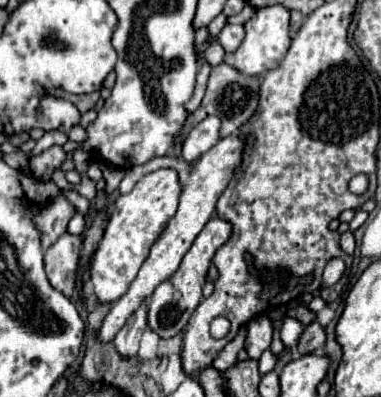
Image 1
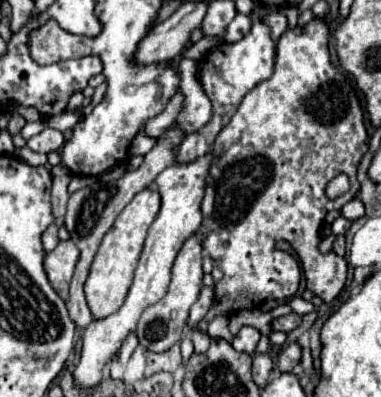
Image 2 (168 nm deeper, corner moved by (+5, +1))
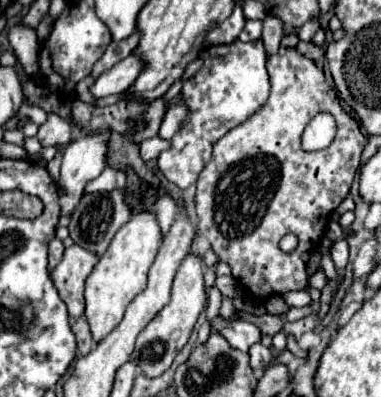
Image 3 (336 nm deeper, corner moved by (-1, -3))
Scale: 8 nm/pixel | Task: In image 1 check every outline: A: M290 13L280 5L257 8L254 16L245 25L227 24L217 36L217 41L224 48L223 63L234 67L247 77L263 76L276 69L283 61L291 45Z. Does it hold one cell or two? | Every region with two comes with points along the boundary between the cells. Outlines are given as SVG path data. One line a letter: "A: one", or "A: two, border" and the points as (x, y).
A: two, border (244, 25), (244, 36), (239, 45), (233, 51), (225, 53)

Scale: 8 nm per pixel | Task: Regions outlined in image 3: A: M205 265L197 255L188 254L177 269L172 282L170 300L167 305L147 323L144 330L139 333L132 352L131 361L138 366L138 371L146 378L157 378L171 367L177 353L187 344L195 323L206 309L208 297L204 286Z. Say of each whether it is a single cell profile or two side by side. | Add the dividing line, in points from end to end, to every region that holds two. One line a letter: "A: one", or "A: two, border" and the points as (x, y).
A: one

